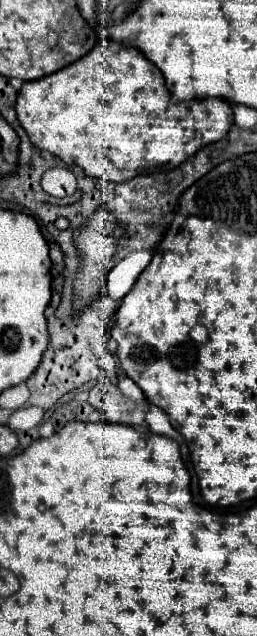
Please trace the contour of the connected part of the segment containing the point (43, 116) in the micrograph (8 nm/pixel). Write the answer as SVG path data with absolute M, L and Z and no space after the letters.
M112 41L107 45L95 45L88 55L52 75L46 75L44 79L26 81L16 101L18 119L38 149L50 151L68 165L76 163L88 175L114 183L128 181L154 165L180 165L202 145L220 141L234 123L232 105L222 99L198 101L198 105L192 105L194 115L186 115L186 111L186 107L174 107L162 71L148 61L142 51L132 45Z

